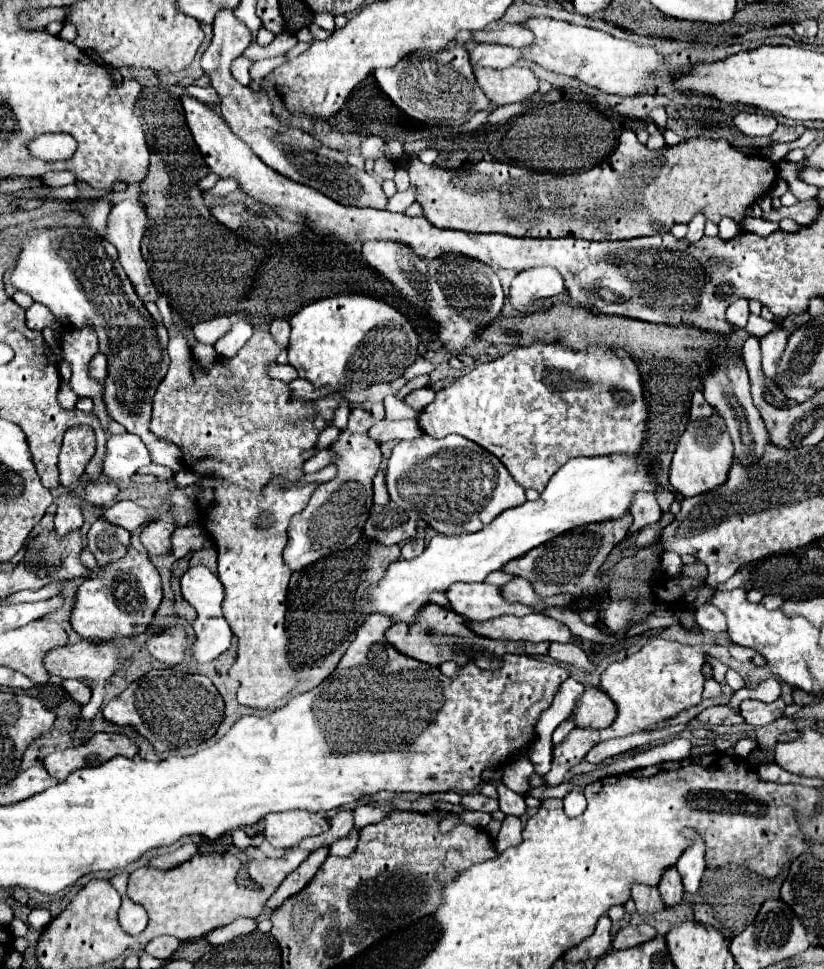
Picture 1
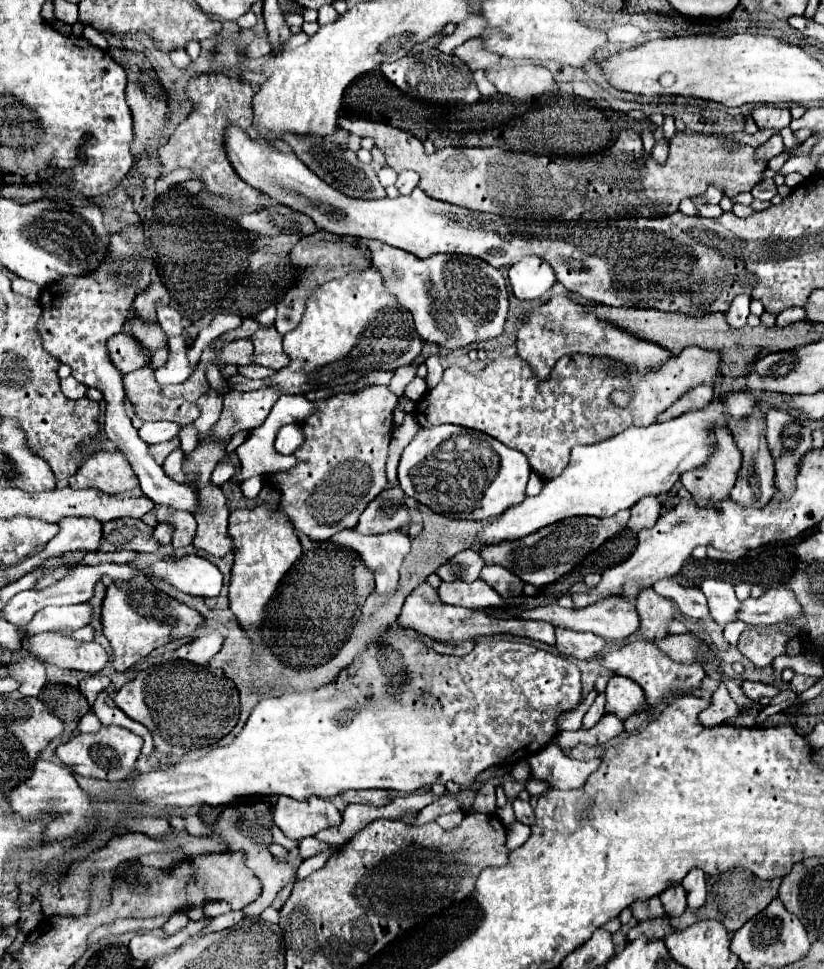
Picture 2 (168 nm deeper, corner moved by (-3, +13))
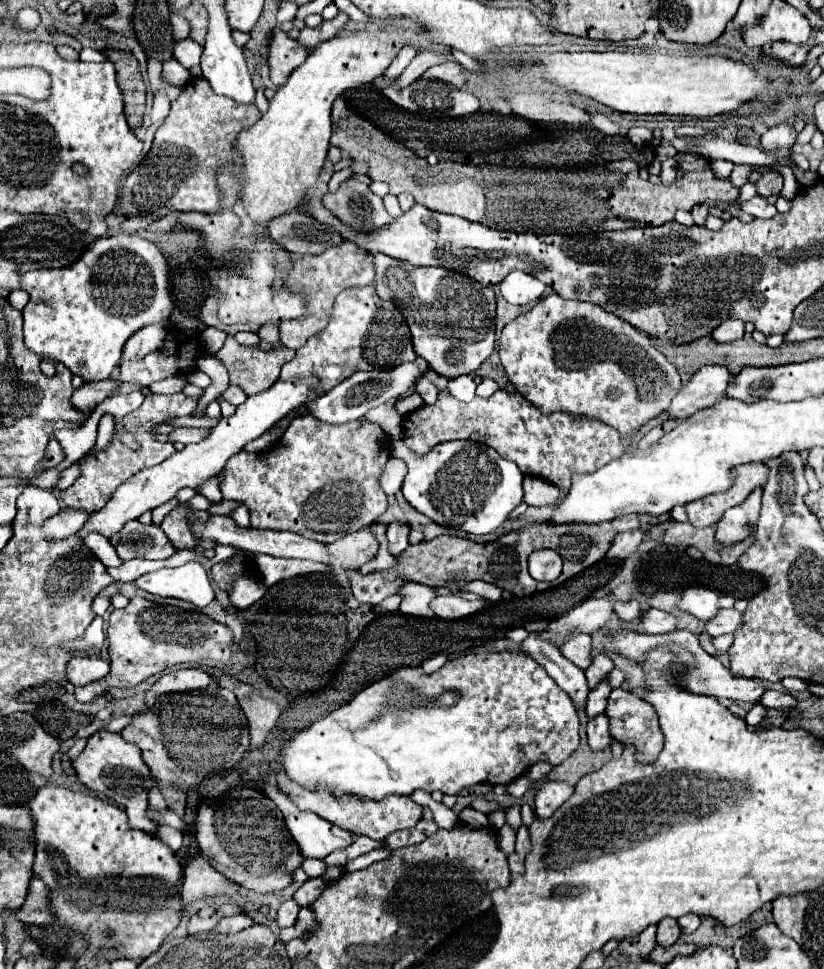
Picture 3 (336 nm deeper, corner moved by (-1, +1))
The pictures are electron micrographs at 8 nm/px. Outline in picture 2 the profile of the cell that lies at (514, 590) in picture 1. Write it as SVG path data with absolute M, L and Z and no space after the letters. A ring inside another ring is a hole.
M488 565L488 567L484 567L482 573L480 573L480 579L484 579L504 599L520 597L522 589L524 589L524 581L518 579L518 575L514 575L512 571L508 571L502 565Z

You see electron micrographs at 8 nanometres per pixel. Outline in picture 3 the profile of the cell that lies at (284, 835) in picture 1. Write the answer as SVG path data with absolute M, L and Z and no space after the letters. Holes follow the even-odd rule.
M266 785L262 789L284 813L286 827L294 841L300 845L300 851L304 857L314 859L326 859L332 851L340 851L344 847L352 845L354 835L324 821L322 817L300 811L286 795L282 795L274 785Z

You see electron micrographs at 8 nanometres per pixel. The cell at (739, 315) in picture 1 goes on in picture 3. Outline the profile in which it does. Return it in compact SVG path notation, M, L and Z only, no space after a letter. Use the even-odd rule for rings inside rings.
M728 319L720 327L716 327L710 337L716 343L732 343L732 341L744 337L744 321L740 321L740 319Z

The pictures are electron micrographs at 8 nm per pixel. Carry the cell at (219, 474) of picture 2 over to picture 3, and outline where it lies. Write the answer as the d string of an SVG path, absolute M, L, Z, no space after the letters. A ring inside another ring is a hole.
M304 415L304 417L296 417L290 427L286 429L286 433L280 437L280 441L276 441L274 445L270 445L266 451L262 453L246 453L240 451L236 455L232 455L226 463L226 475L222 477L222 495L224 499L236 499L240 503L244 503L250 511L250 527L252 529L272 529L272 531L292 531L298 535L304 535L308 539L316 539L320 543L334 543L336 539L342 539L348 533L354 533L366 525L372 525L384 511L386 511L386 493L380 489L378 485L378 475L382 473L386 461L390 457L390 443L386 433L374 425L374 423L362 423L362 421L350 421L344 425L328 425L328 423L320 423L318 419L314 419L312 415Z

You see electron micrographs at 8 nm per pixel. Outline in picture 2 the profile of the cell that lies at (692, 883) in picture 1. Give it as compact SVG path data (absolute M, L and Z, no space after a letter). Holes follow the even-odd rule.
M700 867L690 869L682 881L682 887L686 889L688 907L700 907L706 901L706 875Z

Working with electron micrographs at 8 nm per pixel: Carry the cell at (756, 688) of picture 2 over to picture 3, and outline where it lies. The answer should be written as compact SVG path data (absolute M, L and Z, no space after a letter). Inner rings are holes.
M766 691L760 699L760 703L764 707L772 707L778 711L792 711L796 709L796 699L790 693L782 693L782 691Z

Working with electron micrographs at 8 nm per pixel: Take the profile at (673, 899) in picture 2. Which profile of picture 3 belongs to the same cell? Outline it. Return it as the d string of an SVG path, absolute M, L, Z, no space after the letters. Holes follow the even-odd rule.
M666 917L666 919L662 919L658 923L658 935L656 935L658 945L670 947L670 945L674 945L678 941L678 937L680 937L680 927L678 927L676 919L668 919Z

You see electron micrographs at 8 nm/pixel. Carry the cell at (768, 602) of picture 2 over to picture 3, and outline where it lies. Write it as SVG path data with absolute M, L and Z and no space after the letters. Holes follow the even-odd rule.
M720 609L716 619L710 619L706 623L706 631L712 637L724 635L724 633L734 633L742 625L742 613L736 609Z

